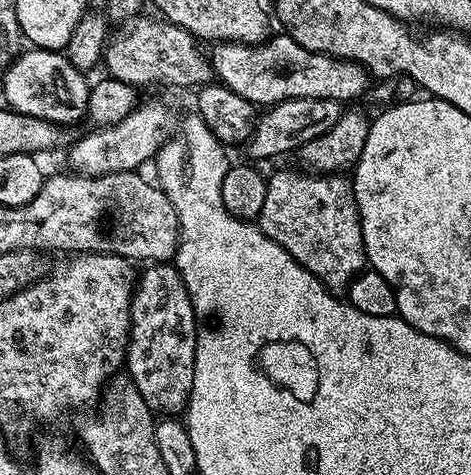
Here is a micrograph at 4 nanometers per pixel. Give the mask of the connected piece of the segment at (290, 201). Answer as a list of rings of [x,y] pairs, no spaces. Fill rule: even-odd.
[[[281,169],[278,173],[269,173],[267,177],[267,195],[263,202],[263,211],[257,216],[255,224],[263,231],[263,235],[267,235],[267,239],[271,239],[275,243],[279,243],[279,247],[283,247],[283,251],[287,251],[287,255],[291,255],[291,259],[295,259],[307,271],[311,271],[311,275],[315,275],[326,289],[330,291],[348,290],[350,284],[356,279],[359,273],[366,268],[367,258],[365,255],[365,244],[363,243],[363,231],[361,230],[361,216],[357,210],[357,200],[353,194],[353,182],[345,175],[318,175],[312,171],[300,171],[296,173],[293,169]]]

